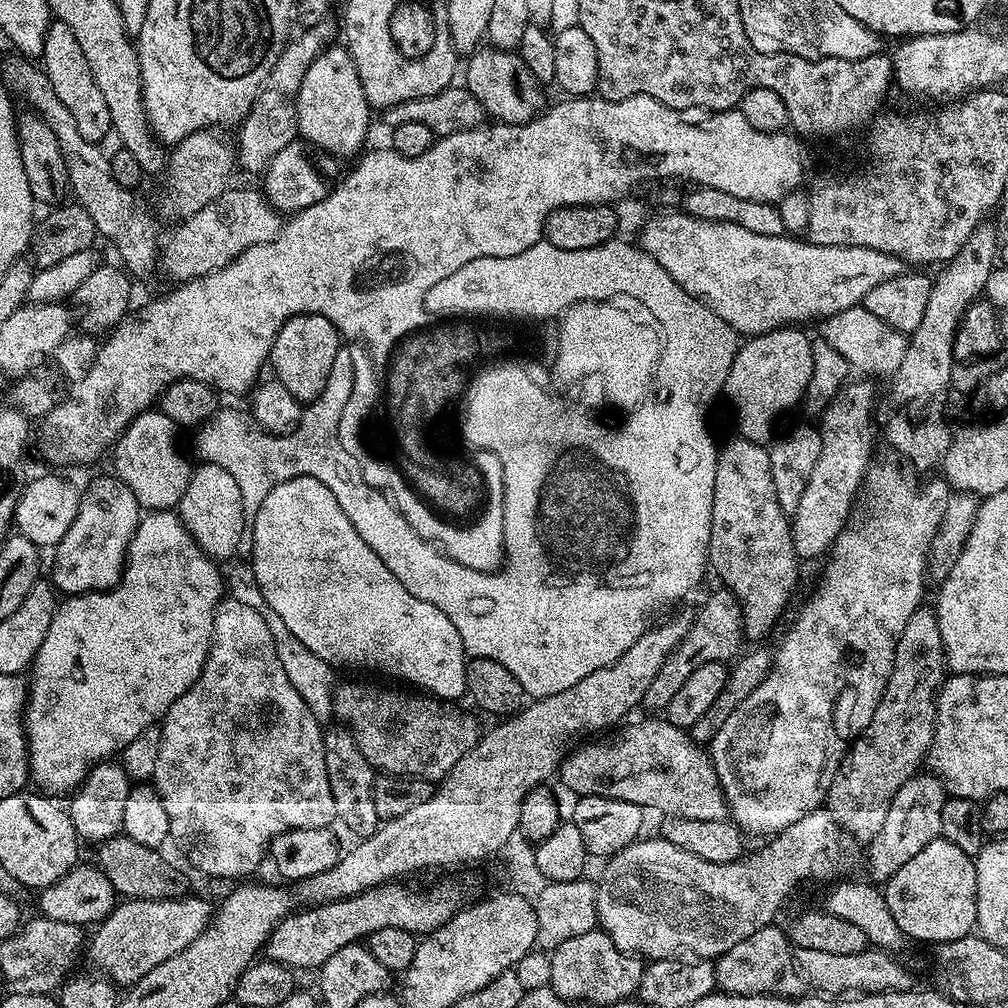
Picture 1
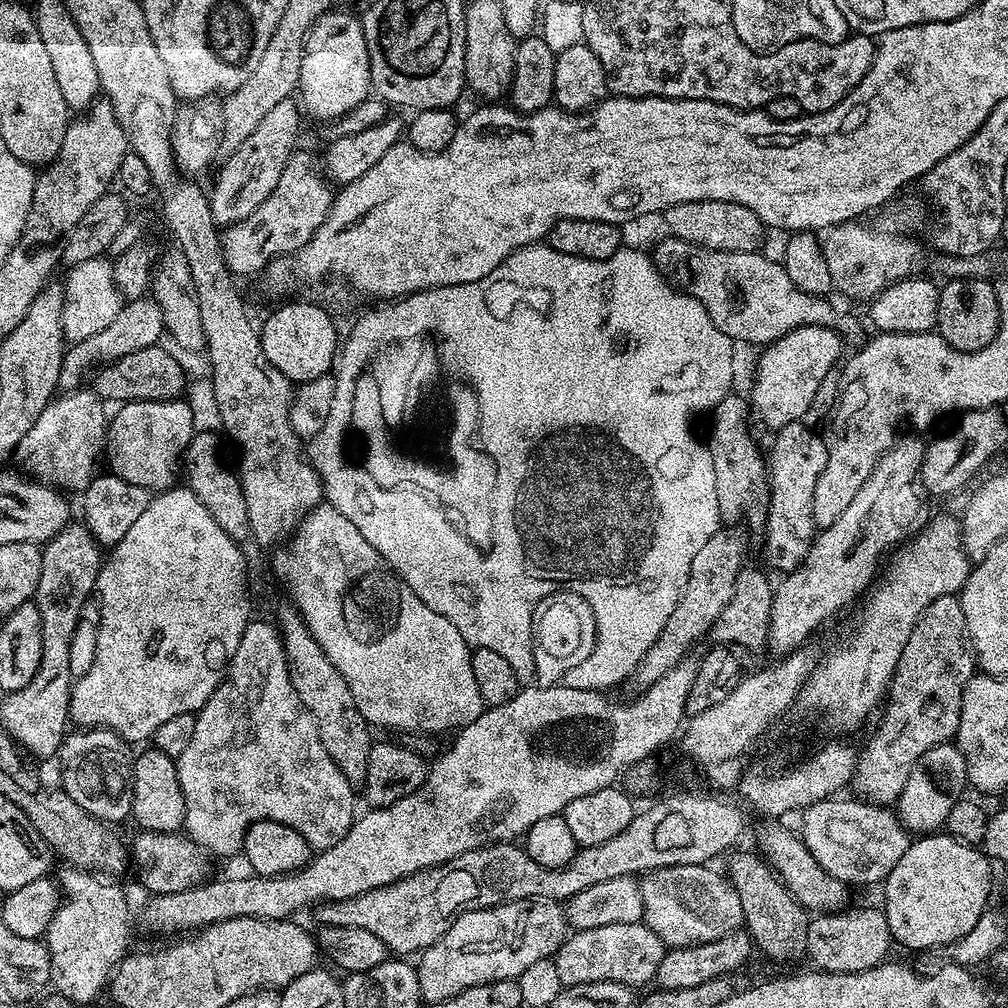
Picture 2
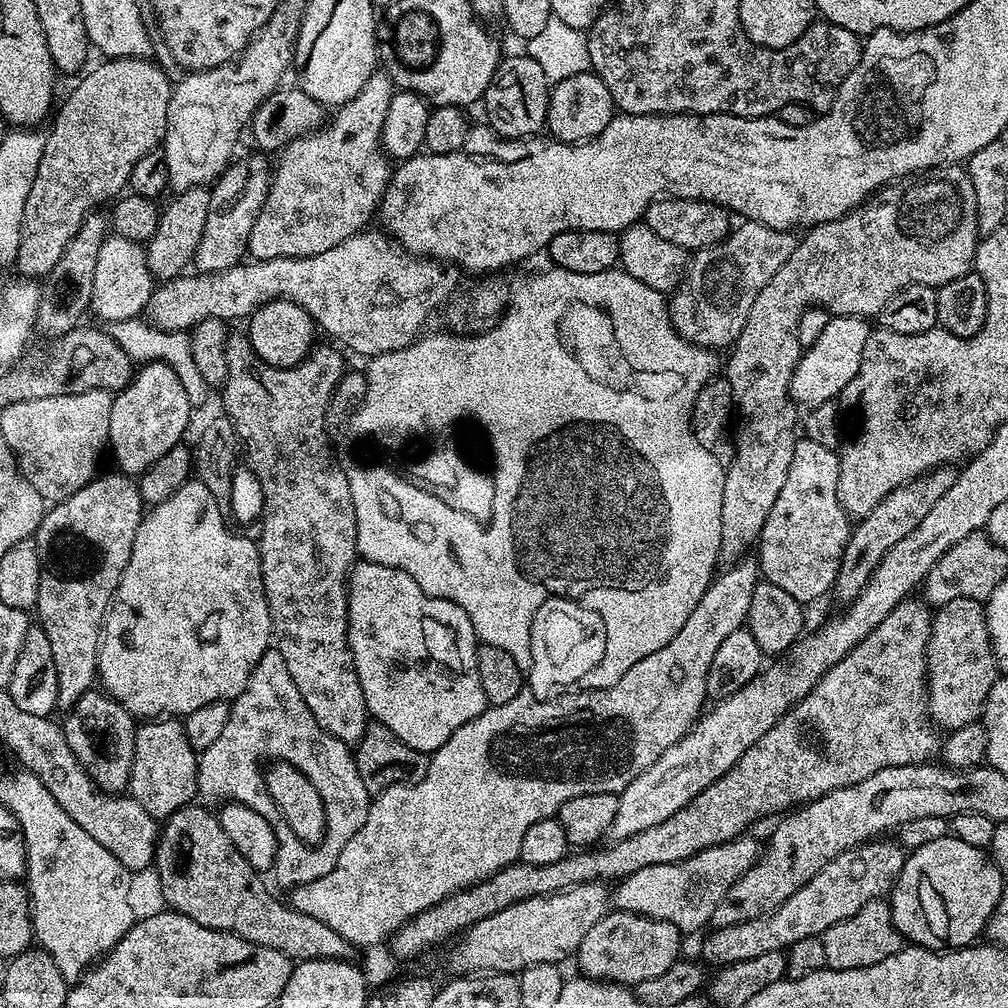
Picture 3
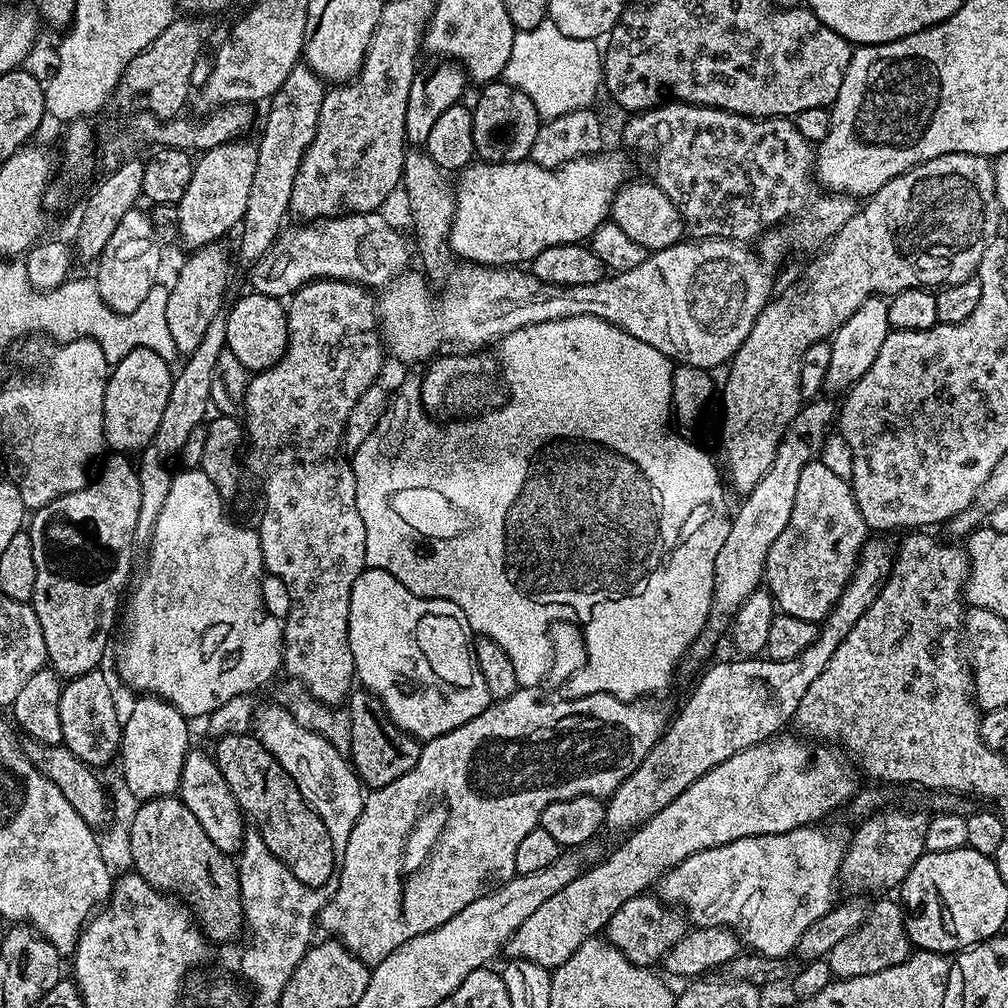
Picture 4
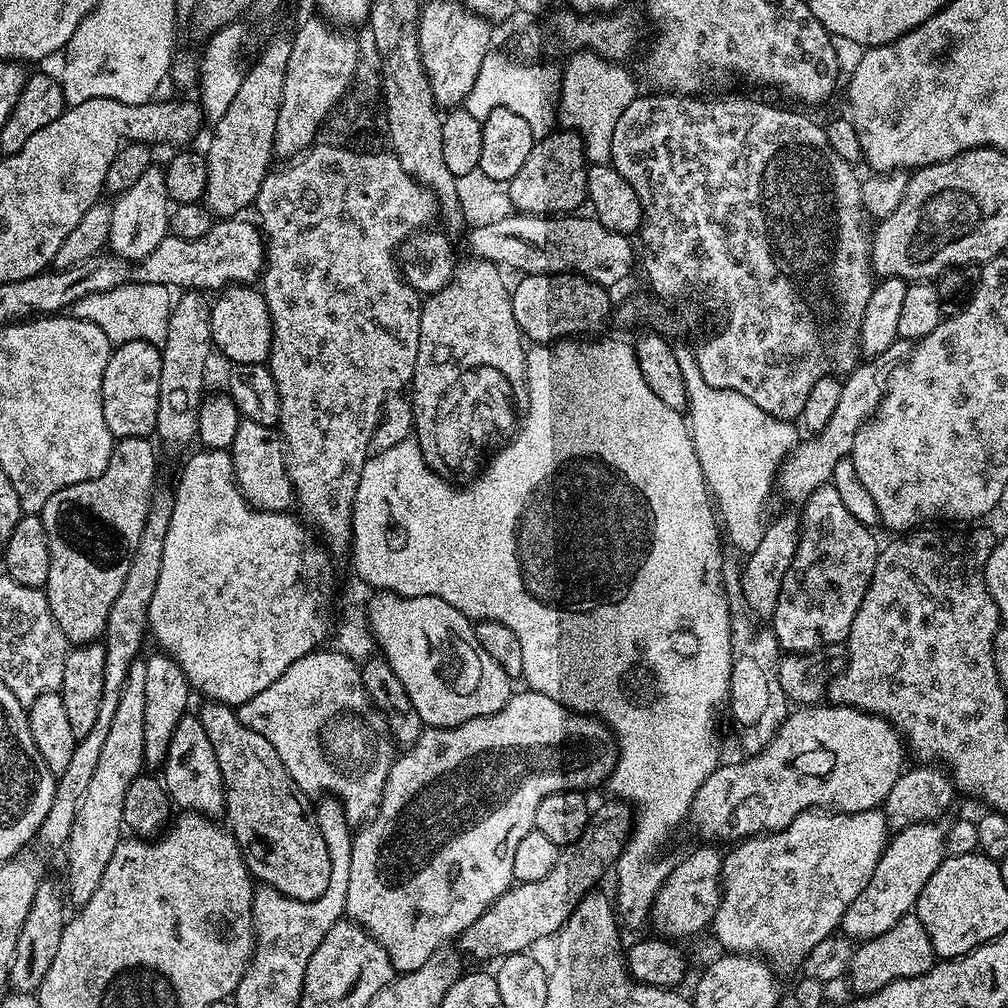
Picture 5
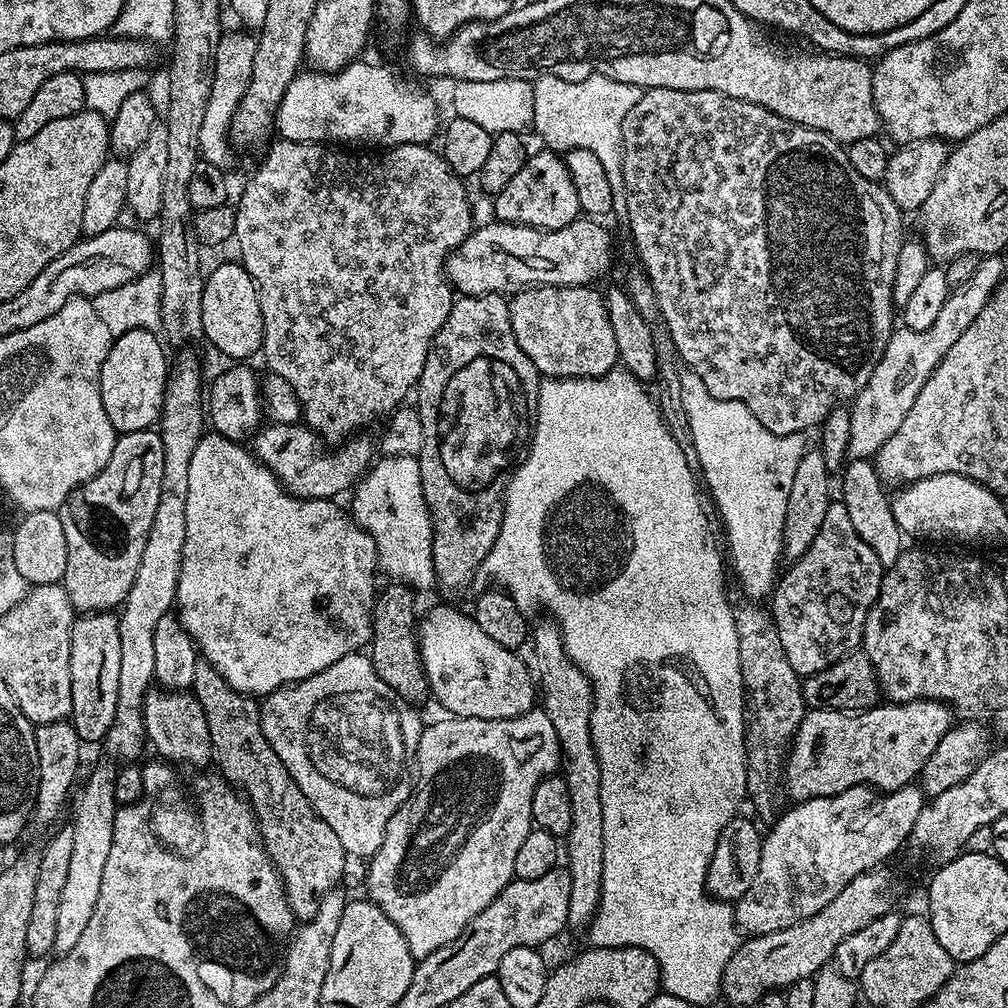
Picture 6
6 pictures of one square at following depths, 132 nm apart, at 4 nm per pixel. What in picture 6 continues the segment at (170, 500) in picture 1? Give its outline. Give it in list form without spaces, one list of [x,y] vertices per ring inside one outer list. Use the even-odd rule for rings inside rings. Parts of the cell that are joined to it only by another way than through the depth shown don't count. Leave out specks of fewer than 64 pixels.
[[[132,329],[128,333],[115,337],[102,362],[100,371],[100,393],[102,394],[102,406],[106,406],[106,418],[115,426],[117,433],[146,432],[159,421],[160,411],[164,408],[164,391],[170,371],[170,359],[164,353],[165,345],[160,345],[161,337],[156,332],[148,332],[146,329]]]

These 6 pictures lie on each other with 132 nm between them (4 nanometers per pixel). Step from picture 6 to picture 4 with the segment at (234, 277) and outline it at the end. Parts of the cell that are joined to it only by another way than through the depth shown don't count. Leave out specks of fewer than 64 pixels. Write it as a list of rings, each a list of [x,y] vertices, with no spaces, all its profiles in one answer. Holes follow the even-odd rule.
[[[255,290],[249,292],[249,296],[242,297],[233,308],[227,309],[225,342],[234,358],[238,358],[238,362],[242,362],[242,366],[249,373],[255,374],[274,367],[288,349],[288,312],[280,305],[283,303],[277,297],[267,296]]]

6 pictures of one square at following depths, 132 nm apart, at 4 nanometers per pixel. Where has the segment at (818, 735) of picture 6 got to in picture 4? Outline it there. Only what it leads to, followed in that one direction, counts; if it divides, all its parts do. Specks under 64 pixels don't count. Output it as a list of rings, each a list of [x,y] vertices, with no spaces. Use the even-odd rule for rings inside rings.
[[[777,734],[763,744],[755,744],[736,752],[726,762],[714,766],[702,778],[698,778],[674,802],[670,802],[662,810],[658,810],[649,820],[644,821],[628,836],[601,864],[585,867],[584,873],[570,886],[562,886],[554,898],[542,902],[530,918],[524,922],[506,941],[506,952],[514,960],[529,960],[541,964],[543,968],[555,970],[578,950],[582,942],[593,939],[608,927],[610,918],[614,918],[614,910],[622,906],[622,902],[630,902],[630,898],[641,895],[651,883],[652,885],[668,869],[682,862],[690,854],[698,850],[706,850],[714,846],[722,846],[746,836],[765,836],[778,832],[789,832],[795,828],[811,825],[819,816],[836,808],[848,796],[848,776],[828,746],[813,745],[807,739],[791,740],[785,734]]]

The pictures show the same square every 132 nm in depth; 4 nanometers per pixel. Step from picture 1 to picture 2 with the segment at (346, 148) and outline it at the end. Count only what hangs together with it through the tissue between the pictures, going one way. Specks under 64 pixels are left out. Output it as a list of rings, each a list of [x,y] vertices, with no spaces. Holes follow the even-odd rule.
[[[329,10],[319,16],[316,25],[310,30],[308,41],[302,54],[302,70],[298,85],[298,100],[303,111],[308,112],[319,122],[337,120],[342,114],[354,110],[358,102],[369,99],[372,79],[370,78],[370,54],[364,37],[364,26],[359,15],[351,11]]]

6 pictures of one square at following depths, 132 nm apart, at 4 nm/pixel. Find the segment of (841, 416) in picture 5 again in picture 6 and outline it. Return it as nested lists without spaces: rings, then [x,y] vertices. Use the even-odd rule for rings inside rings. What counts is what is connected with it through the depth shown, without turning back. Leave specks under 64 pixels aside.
[[[999,255],[983,257],[971,273],[973,276],[957,292],[956,289],[949,291],[946,302],[938,313],[938,318],[927,330],[910,330],[900,326],[893,331],[891,338],[886,342],[886,350],[880,361],[874,366],[866,386],[862,386],[860,393],[851,401],[848,460],[872,460],[877,450],[886,442],[886,438],[890,438],[890,434],[894,434],[894,430],[898,430],[898,426],[902,426],[902,418],[906,418],[906,414],[910,412],[910,406],[914,406],[914,398],[918,398],[918,390],[922,390],[922,386],[926,384],[930,374],[938,366],[938,362],[942,362],[942,358],[948,353],[950,346],[954,346],[954,342],[962,336],[966,326],[970,326],[970,322],[974,322],[974,318],[982,312],[982,306],[988,304],[992,291],[998,287],[1001,280],[1005,279],[1006,272],[1004,272],[1004,264],[1000,259]]]

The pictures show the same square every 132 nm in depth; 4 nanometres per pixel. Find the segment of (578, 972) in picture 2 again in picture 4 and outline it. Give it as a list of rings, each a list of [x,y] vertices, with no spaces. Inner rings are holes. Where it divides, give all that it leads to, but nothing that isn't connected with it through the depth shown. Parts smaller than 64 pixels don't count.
[[[641,894],[630,898],[630,902],[622,902],[622,906],[614,910],[614,918],[610,918],[606,929],[608,943],[637,966],[659,965],[686,931],[685,917],[675,907],[669,906],[659,895],[648,895],[650,894]]]

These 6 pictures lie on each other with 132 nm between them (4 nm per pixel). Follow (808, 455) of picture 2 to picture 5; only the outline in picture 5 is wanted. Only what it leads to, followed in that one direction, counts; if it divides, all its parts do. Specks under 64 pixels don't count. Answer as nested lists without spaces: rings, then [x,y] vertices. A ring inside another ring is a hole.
[[[830,482],[809,494],[799,518],[800,541],[796,546],[794,562],[790,562],[786,578],[782,578],[782,590],[778,594],[778,606],[770,618],[770,627],[785,653],[812,654],[815,648],[824,648],[827,644],[843,645],[847,641],[854,614],[858,614],[862,598],[867,594],[872,581],[878,543],[872,537],[873,529],[858,522],[858,518],[846,510],[842,497]]]

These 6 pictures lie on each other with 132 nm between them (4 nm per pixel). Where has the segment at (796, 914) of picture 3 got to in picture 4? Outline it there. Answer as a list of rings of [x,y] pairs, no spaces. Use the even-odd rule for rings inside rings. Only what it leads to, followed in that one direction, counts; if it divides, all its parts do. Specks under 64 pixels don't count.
[[[884,808],[876,812],[847,841],[840,863],[838,884],[848,894],[864,894],[875,888],[892,888],[904,883],[914,862],[926,851],[929,813],[911,812],[908,808]]]

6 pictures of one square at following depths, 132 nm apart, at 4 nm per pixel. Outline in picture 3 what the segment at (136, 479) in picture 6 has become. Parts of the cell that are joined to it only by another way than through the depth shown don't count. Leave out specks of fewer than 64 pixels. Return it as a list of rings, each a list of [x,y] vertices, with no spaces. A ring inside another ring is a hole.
[[[111,470],[97,475],[78,494],[53,503],[47,509],[38,526],[36,549],[41,562],[40,585],[36,599],[35,615],[40,615],[39,627],[46,630],[50,638],[50,654],[54,654],[54,666],[58,680],[57,705],[61,709],[71,709],[82,694],[86,694],[97,683],[98,661],[100,658],[100,637],[104,627],[104,618],[108,606],[120,581],[120,575],[126,570],[130,560],[130,550],[134,548],[134,534],[144,518],[146,505],[140,499],[137,481],[131,476]]]

